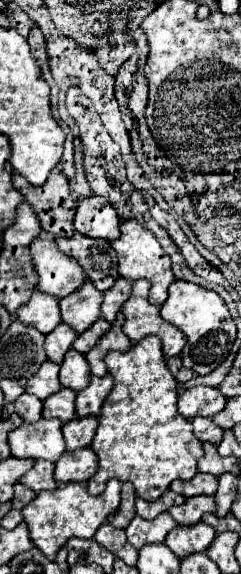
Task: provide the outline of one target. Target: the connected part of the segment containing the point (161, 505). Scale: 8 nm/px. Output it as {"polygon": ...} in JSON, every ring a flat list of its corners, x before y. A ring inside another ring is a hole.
{"polygon":[[170,490,164,496,160,496,158,500,154,500,154,502,146,502,146,500,138,498,136,500,136,514,142,516,142,518,146,518,146,520,152,520,158,514,166,512,174,504,174,498,176,498,176,494,170,492]]}

